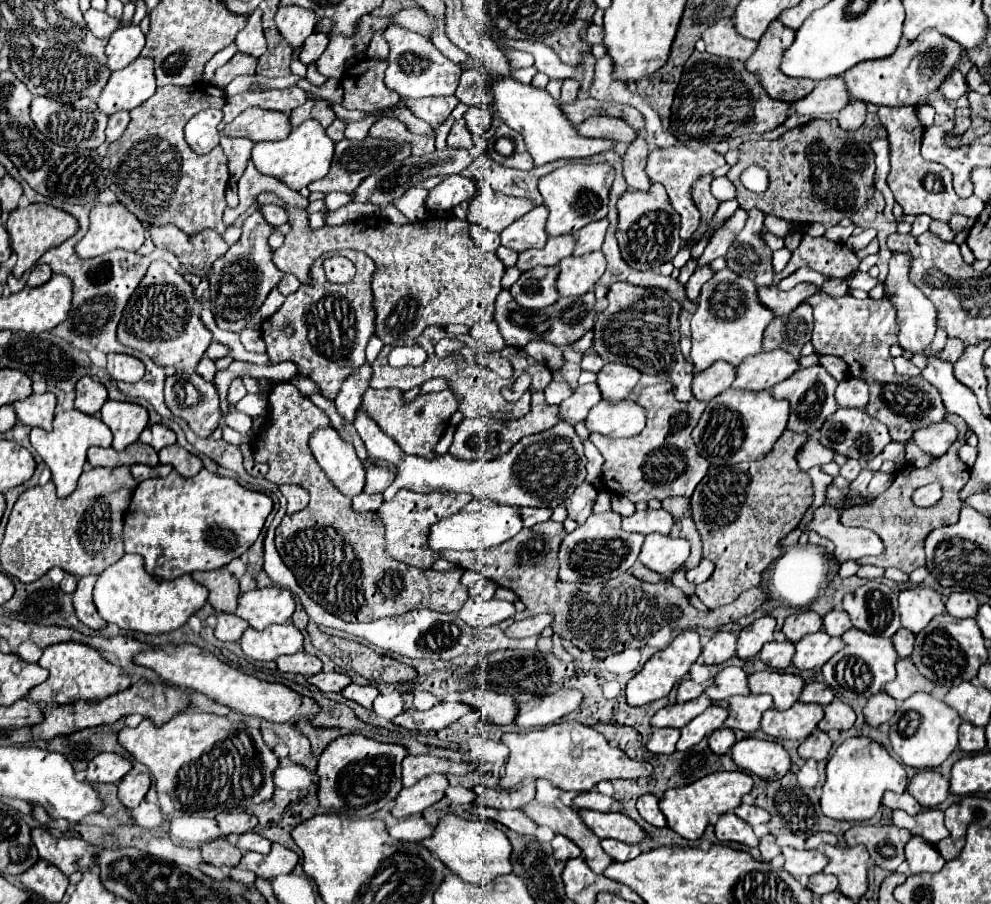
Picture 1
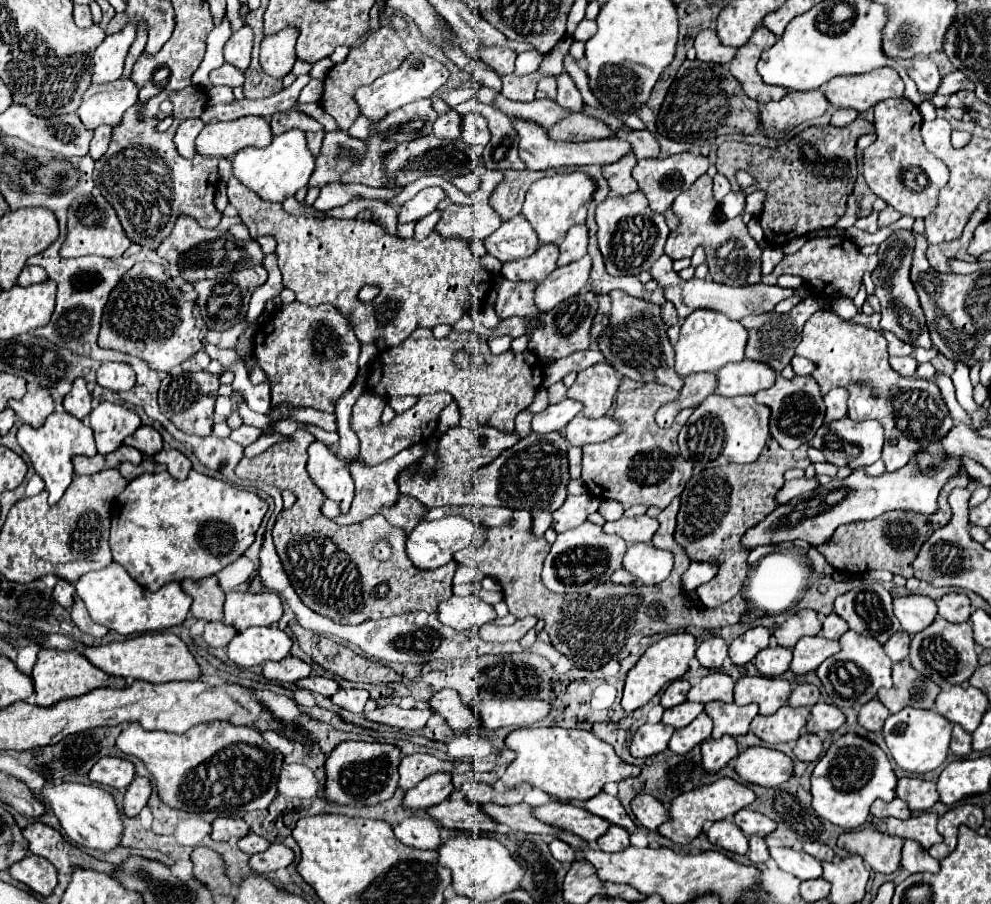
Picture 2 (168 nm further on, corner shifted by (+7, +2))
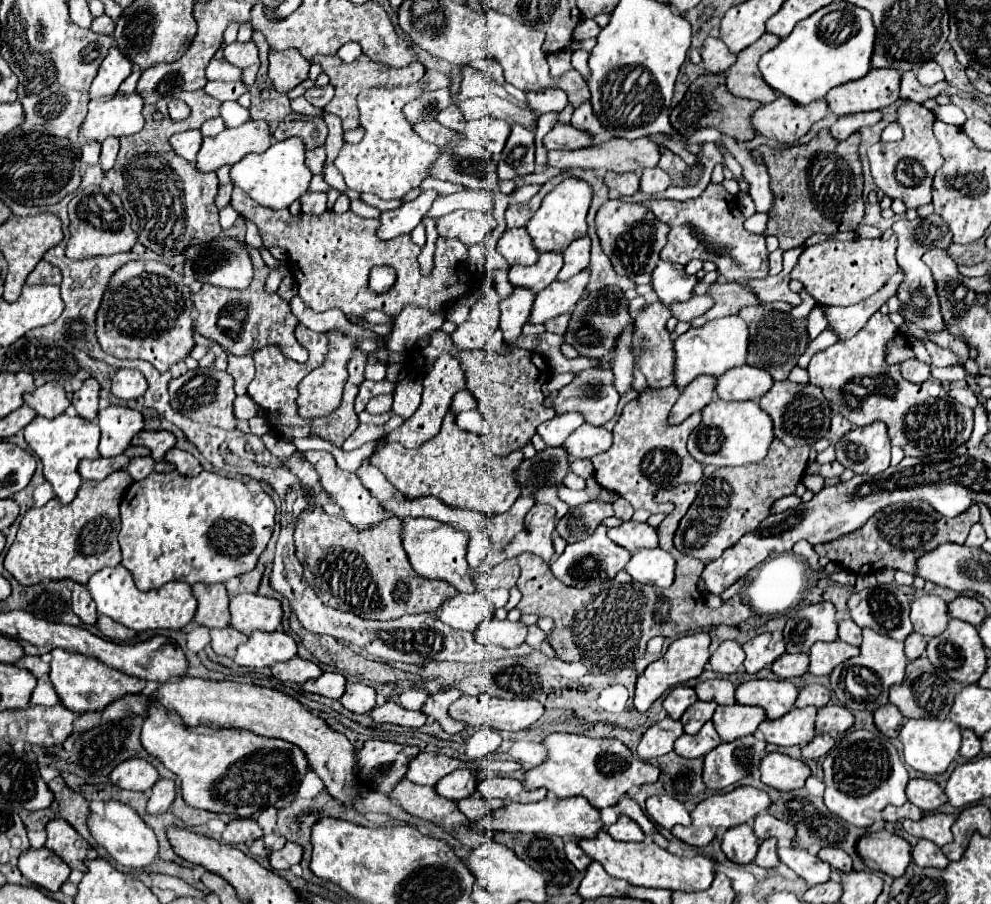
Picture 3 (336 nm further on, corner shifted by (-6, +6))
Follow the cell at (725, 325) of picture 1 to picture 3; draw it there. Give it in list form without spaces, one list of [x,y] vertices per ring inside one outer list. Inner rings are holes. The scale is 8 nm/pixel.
[[[728,315],[722,319],[708,321],[700,329],[688,329],[674,339],[674,387],[684,389],[690,381],[700,375],[720,377],[732,367],[746,363],[748,353],[748,329],[738,315]]]

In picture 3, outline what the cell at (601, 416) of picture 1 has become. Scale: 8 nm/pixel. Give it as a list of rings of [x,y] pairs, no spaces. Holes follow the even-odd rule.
[[[580,425],[564,443],[564,449],[572,459],[592,459],[598,453],[608,451],[612,445],[612,433],[604,427]]]

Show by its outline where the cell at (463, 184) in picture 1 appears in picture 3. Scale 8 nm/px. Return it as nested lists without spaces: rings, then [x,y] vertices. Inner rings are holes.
[[[422,191],[414,201],[406,201],[402,207],[394,209],[394,211],[384,211],[380,213],[378,221],[378,229],[376,235],[384,241],[410,233],[414,231],[414,227],[422,221],[422,217],[426,215],[426,211],[430,209],[432,201],[438,197],[436,191]]]

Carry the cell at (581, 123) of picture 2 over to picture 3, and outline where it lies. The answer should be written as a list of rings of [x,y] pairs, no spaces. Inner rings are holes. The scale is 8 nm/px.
[[[556,123],[552,131],[542,139],[546,151],[560,149],[560,151],[572,151],[572,149],[584,149],[590,147],[590,137],[586,133],[578,133],[578,129],[572,129],[572,125]]]

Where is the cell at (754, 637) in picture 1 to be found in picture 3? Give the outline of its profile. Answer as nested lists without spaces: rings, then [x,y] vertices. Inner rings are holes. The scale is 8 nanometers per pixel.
[[[762,633],[756,635],[754,639],[750,639],[744,647],[746,659],[744,659],[744,669],[746,673],[754,675],[760,669],[764,669],[766,665],[772,665],[784,651],[784,641],[772,633]]]

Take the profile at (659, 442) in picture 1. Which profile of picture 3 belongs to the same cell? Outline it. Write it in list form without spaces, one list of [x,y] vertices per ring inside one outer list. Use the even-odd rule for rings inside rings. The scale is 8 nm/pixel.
[[[674,387],[666,389],[648,389],[632,399],[622,415],[618,417],[612,429],[612,447],[594,457],[594,479],[600,487],[616,491],[624,497],[634,509],[646,509],[650,513],[670,513],[674,509],[672,503],[658,505],[654,501],[654,491],[676,487],[680,483],[698,483],[702,477],[702,465],[690,457],[686,449],[688,435],[700,423],[700,413],[694,413],[684,423],[672,427],[668,425],[668,413],[678,399],[680,391]]]

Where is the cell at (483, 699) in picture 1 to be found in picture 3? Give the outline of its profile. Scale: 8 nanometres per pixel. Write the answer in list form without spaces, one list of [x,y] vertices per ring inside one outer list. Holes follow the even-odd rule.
[[[456,689],[430,695],[430,697],[426,699],[426,703],[422,705],[420,711],[426,713],[426,717],[432,717],[434,721],[438,721],[440,727],[442,727],[446,733],[460,733],[466,725],[460,725],[460,721],[454,721],[454,719],[448,715],[448,707],[450,707],[458,697],[460,697],[460,691],[456,691]]]

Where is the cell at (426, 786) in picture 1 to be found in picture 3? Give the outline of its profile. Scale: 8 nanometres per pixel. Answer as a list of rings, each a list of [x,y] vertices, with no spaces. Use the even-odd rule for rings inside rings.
[[[458,769],[458,771],[442,777],[442,781],[438,781],[438,785],[434,789],[438,791],[438,795],[442,795],[450,801],[460,801],[464,797],[470,797],[474,793],[476,785],[478,785],[478,781],[470,769]]]

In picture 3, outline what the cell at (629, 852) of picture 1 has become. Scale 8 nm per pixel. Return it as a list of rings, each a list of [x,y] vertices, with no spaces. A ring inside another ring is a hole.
[[[620,815],[618,821],[614,825],[608,827],[608,833],[616,839],[616,841],[644,841],[644,833],[638,827],[636,821],[632,821],[626,815]]]

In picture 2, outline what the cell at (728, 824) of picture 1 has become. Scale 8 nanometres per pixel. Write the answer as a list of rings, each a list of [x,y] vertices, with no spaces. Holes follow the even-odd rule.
[[[723,819],[723,821],[715,821],[711,825],[711,829],[707,831],[709,835],[709,841],[713,845],[719,845],[727,851],[733,851],[733,853],[741,853],[745,855],[747,853],[747,837],[745,833],[729,819]]]

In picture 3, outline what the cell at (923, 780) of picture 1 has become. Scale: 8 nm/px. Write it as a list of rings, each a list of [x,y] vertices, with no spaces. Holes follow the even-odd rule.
[[[910,779],[906,785],[906,797],[922,813],[936,811],[940,805],[948,801],[944,795],[944,789],[932,779]]]

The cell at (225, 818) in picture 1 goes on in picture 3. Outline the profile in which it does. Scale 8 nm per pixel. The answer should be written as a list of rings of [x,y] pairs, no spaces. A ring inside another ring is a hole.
[[[232,819],[222,833],[222,841],[230,845],[254,841],[260,837],[262,837],[262,829],[254,819]]]

